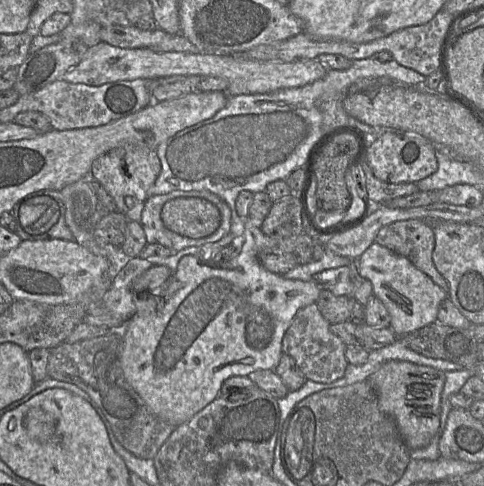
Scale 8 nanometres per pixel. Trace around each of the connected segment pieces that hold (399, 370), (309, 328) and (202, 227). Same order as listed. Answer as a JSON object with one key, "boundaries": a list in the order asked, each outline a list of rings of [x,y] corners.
{"boundaries":[[[[390,360],[367,380],[376,393],[379,409],[394,420],[407,448],[416,450],[428,446],[440,429],[445,373],[408,361]]],[[[312,303],[297,313],[282,340],[283,353],[291,356],[304,376],[315,382],[336,381],[344,375],[348,365],[345,357],[346,345],[331,332],[330,325],[317,304]]],[[[179,197],[167,201],[161,219],[170,231],[191,239],[213,234],[221,224],[218,208],[203,198]]]]}

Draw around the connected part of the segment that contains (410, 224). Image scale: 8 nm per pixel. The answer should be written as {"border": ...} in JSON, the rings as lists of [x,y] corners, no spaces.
{"border":[[[421,219],[396,221],[382,227],[376,234],[374,241],[398,255],[406,257],[416,268],[426,274],[442,290],[448,292],[449,285],[445,278],[434,266],[432,253],[435,246],[433,226]]]}

